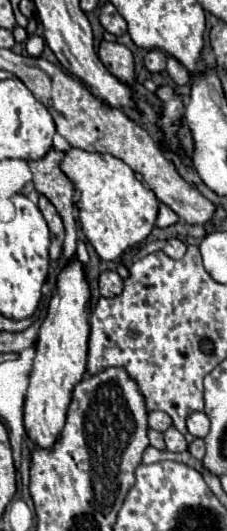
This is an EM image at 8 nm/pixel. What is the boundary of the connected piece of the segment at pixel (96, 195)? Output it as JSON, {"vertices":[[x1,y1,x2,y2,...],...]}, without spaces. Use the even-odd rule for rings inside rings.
{"vertices":[[69,149,61,163,63,173,81,191,79,199,79,223,83,235,95,247,97,255,105,261,117,259,127,247,141,243,155,227,159,201,149,187,145,187,129,165,111,155,89,153,83,149]]}

